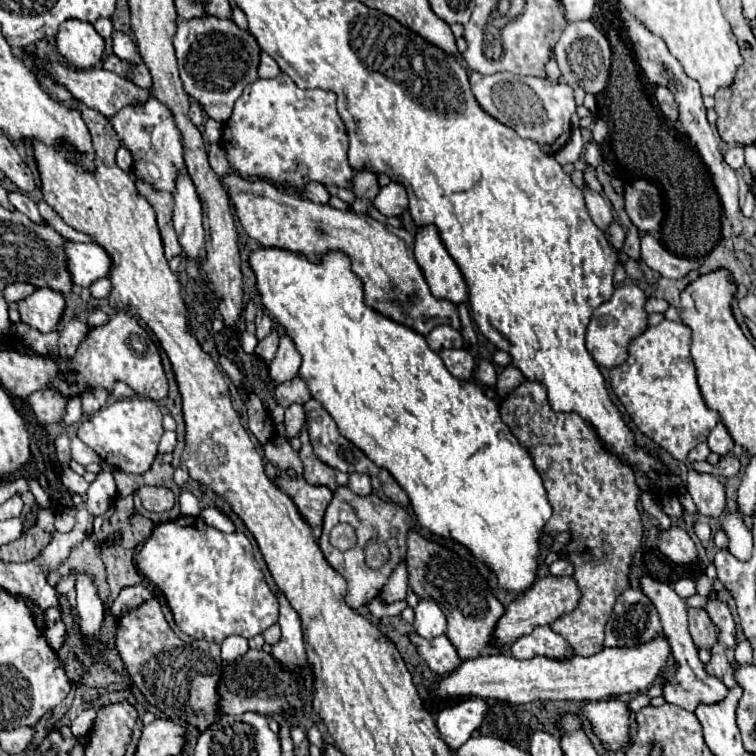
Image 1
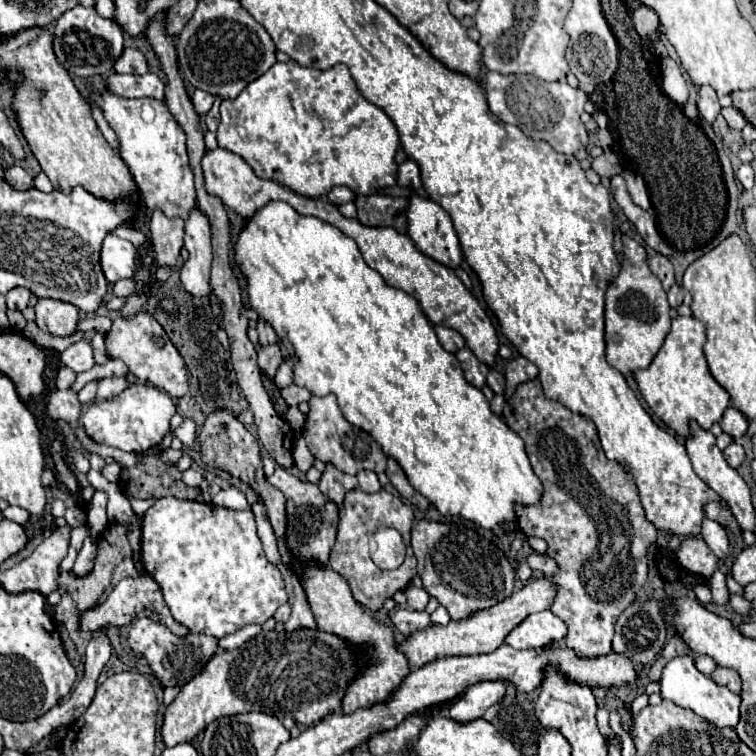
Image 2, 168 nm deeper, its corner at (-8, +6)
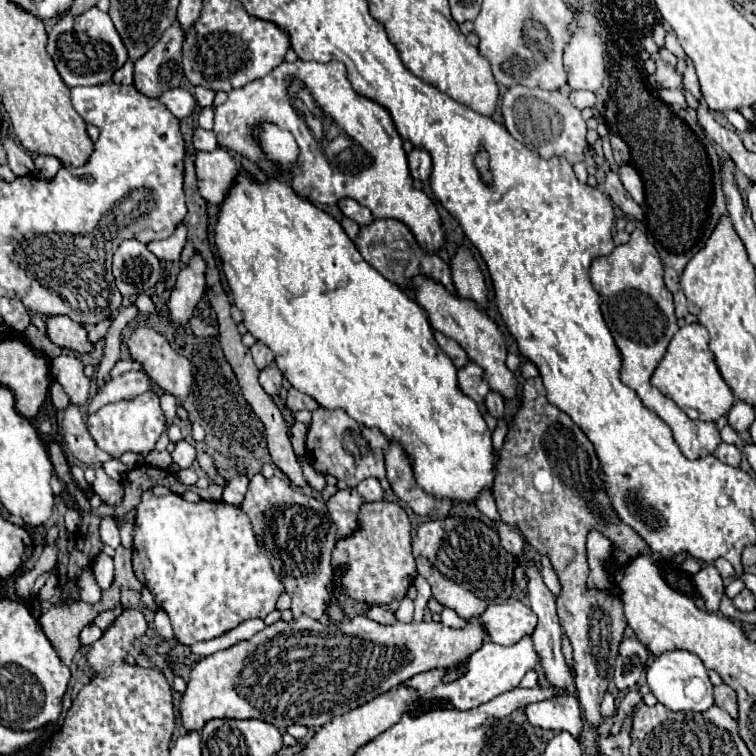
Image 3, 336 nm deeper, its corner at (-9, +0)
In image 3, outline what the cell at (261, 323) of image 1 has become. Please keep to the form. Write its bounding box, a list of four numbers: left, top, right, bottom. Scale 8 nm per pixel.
[250,343,274,369]

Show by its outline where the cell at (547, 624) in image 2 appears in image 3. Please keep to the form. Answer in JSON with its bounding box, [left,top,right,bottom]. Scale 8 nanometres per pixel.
[478,599,536,645]

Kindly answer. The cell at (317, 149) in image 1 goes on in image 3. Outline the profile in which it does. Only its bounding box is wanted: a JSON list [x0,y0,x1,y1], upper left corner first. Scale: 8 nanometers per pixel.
[214,61,444,251]

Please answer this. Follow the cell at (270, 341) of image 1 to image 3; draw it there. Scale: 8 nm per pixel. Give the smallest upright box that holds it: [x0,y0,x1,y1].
[260,363,282,395]

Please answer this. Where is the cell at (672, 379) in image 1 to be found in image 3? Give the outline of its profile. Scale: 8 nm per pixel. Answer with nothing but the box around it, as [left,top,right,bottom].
[652,323,734,421]

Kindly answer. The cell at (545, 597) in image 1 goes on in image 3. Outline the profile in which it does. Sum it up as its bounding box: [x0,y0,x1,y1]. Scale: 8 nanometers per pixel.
[180,615,484,733]

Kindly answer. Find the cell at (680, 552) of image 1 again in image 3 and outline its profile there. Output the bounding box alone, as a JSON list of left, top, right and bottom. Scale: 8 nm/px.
[694,565,724,613]

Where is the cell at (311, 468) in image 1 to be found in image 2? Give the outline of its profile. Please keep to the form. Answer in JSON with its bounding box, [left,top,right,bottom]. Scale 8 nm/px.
[319,463,357,505]

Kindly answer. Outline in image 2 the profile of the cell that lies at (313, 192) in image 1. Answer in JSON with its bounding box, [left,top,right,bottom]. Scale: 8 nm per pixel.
[327,187,355,205]

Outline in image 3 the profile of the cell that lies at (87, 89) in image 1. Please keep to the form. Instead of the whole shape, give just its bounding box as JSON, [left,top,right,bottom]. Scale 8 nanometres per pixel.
[160,89,198,119]

